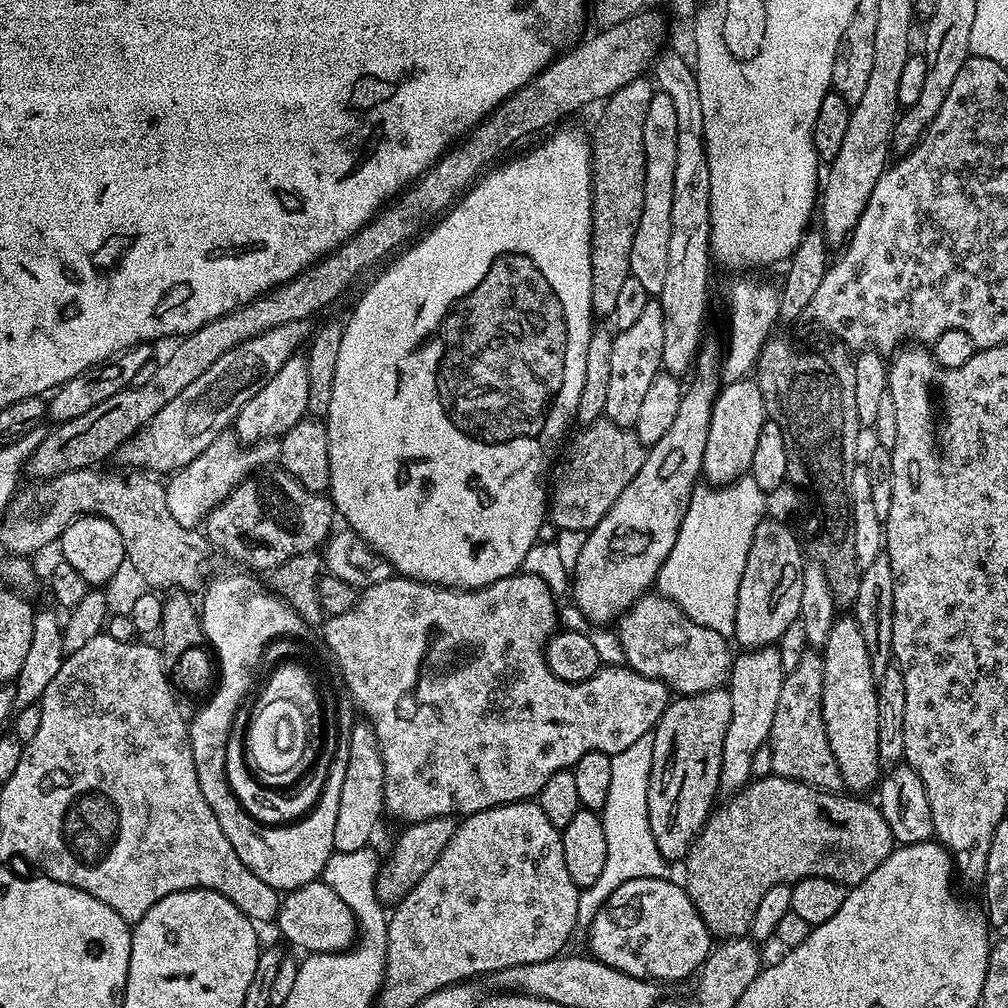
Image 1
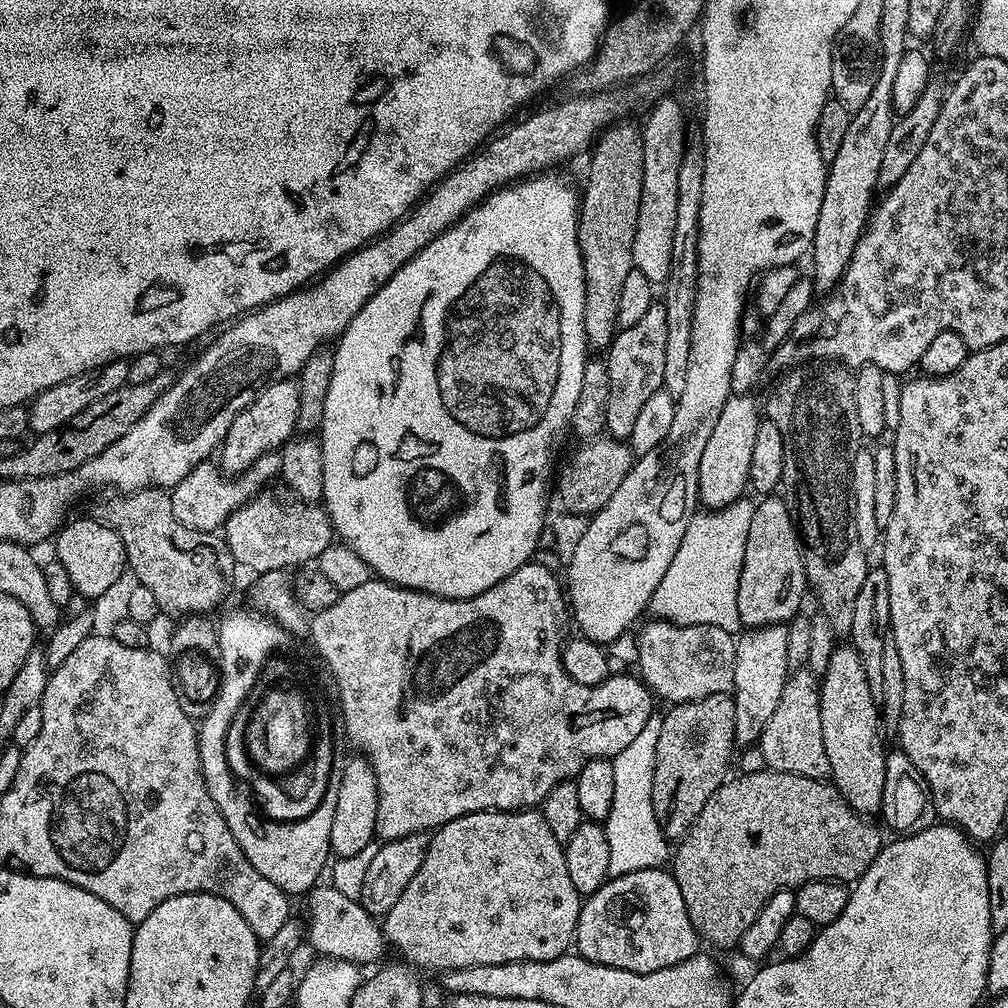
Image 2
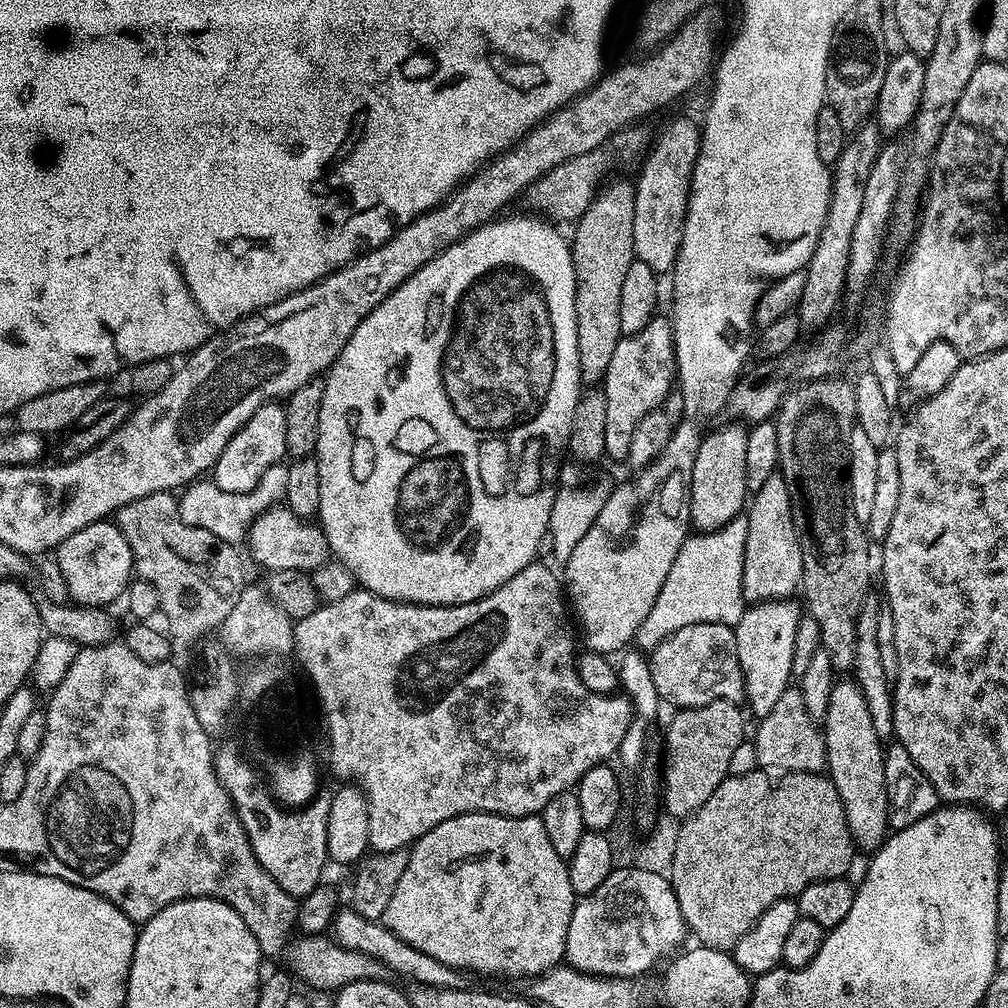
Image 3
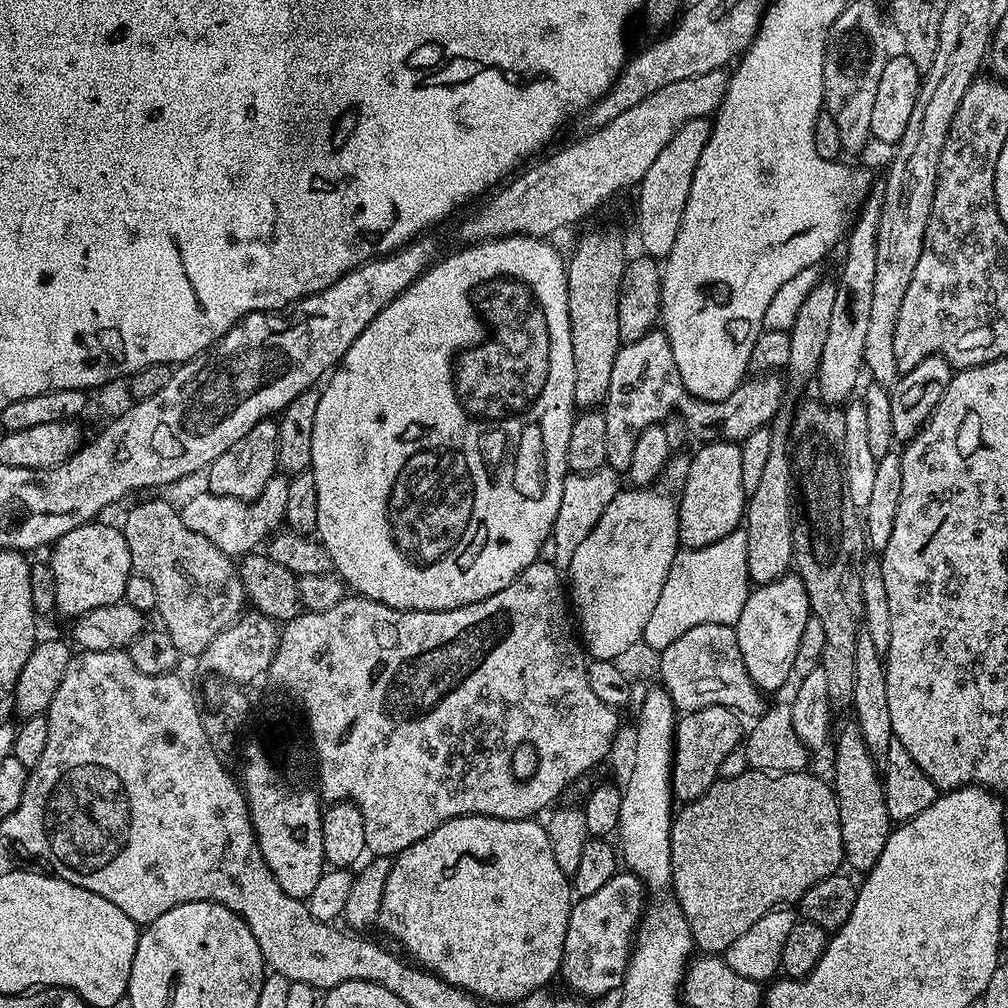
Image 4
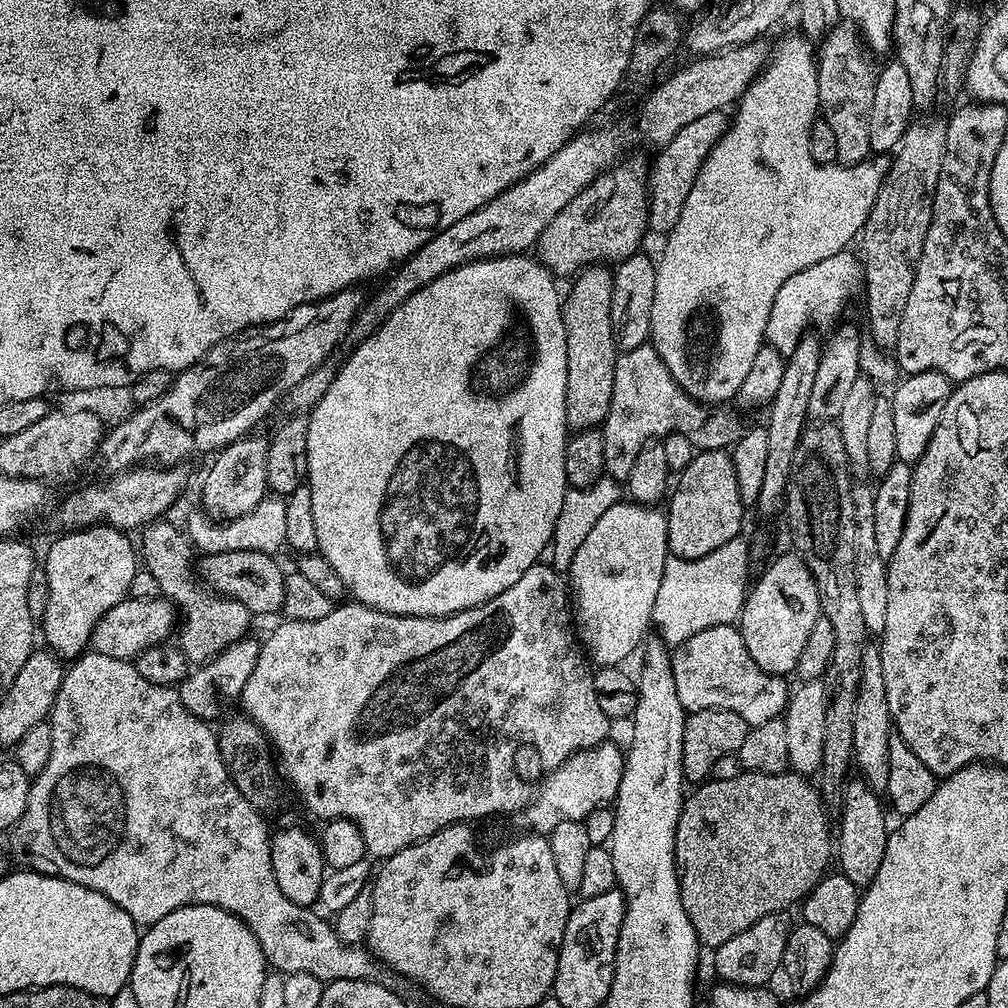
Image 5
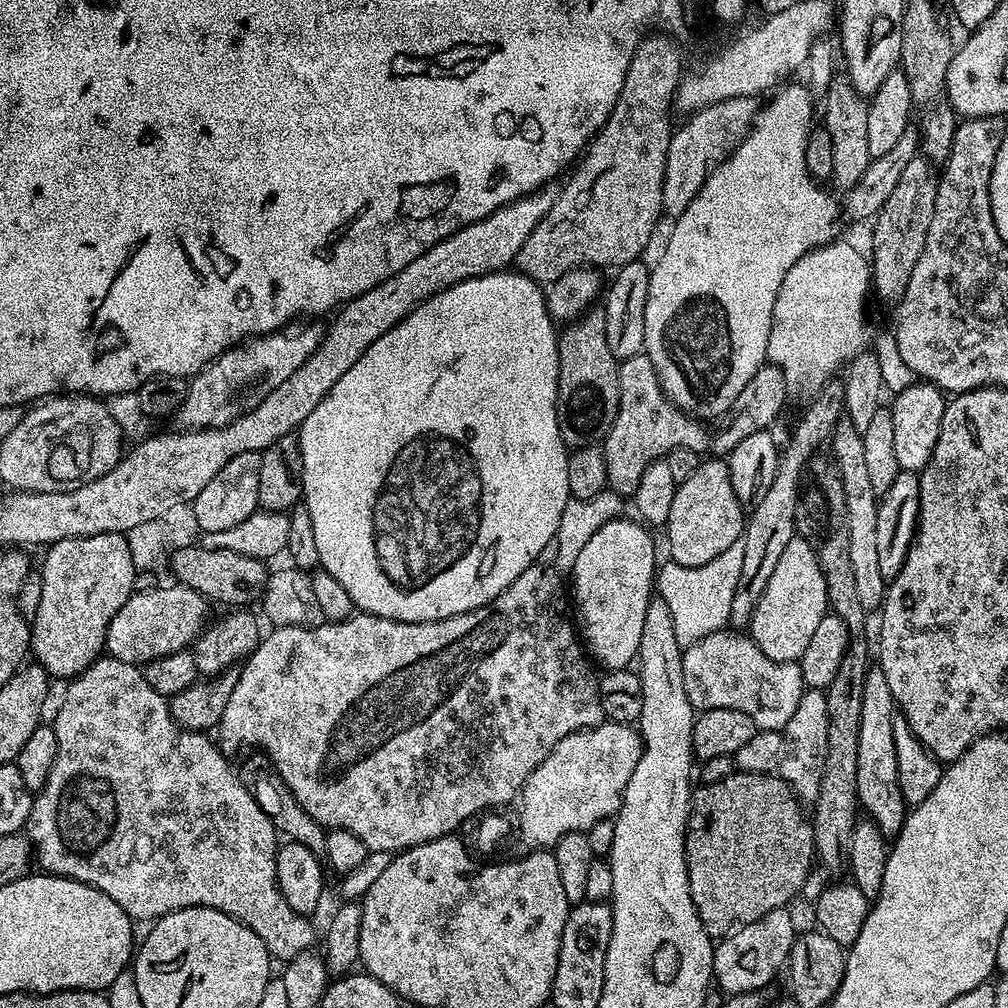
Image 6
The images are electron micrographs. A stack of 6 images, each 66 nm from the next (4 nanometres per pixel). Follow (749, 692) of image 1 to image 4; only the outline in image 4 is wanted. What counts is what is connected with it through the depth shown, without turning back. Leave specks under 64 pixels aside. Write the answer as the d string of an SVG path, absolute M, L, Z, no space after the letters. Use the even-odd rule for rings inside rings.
M799 575L780 576L774 582L753 587L746 598L746 606L742 606L742 614L734 625L738 638L738 650L742 654L742 662L746 666L746 674L760 689L761 693L776 692L788 676L793 675L794 654L798 654L798 642L802 642L802 630L806 630L806 622L810 615L806 586Z

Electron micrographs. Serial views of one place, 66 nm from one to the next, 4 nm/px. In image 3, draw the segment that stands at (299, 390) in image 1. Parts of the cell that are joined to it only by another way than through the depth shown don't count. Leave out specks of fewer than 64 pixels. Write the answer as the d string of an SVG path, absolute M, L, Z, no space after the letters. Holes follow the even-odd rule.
M280 402L263 404L258 406L258 410L254 410L254 414L250 414L250 418L236 431L234 438L226 442L226 450L222 450L218 462L212 467L210 479L213 484L217 484L230 494L249 492L270 466L281 463L287 456L284 404Z

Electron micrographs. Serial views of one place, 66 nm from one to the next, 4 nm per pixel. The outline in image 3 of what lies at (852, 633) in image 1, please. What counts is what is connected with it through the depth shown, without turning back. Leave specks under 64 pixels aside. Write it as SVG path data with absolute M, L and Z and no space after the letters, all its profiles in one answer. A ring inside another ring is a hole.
M840 678L830 690L830 706L822 721L826 746L826 775L842 802L853 841L868 854L875 853L889 835L888 795L886 794L885 745L874 730L870 710L859 684L852 678Z

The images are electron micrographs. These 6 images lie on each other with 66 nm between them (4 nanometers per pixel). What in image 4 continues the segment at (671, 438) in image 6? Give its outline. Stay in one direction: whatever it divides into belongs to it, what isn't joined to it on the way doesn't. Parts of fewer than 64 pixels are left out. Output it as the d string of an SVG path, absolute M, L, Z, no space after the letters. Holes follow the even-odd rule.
M662 330L647 332L629 344L621 343L610 374L610 390L602 411L606 418L607 467L619 474L627 473L634 454L638 434L655 424L663 424L672 413L679 413L688 422L688 435L697 441L712 444L715 440L742 442L754 430L766 428L785 405L786 384L776 374L756 374L738 385L734 394L719 402L698 400L686 390L678 366L674 366L674 352Z

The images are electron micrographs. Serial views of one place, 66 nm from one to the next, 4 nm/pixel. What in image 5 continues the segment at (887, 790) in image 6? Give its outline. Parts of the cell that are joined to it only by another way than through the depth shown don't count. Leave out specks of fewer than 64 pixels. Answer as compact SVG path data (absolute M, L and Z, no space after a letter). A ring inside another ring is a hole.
M876 642L862 650L862 678L858 682L858 702L854 702L854 757L859 775L873 790L884 790L890 778L890 734L894 731L890 706L886 702L886 682L882 678L882 654Z

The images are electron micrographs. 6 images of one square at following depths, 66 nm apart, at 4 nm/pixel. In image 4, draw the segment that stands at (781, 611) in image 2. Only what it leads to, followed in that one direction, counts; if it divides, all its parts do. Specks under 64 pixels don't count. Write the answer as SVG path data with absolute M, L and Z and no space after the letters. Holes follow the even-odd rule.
M780 407L771 422L770 455L758 486L747 497L743 523L748 530L748 579L759 586L789 575L794 564L792 554L792 434L793 409Z

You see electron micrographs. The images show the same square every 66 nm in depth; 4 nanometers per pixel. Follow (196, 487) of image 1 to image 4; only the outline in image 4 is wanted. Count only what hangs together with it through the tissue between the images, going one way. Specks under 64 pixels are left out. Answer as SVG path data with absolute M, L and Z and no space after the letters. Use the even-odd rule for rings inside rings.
M273 474L270 482L266 482L266 490L253 500L238 500L216 496L207 490L201 490L197 496L192 496L184 505L179 505L178 511L182 522L194 530L194 534L202 534L208 538L218 550L222 550L233 558L243 558L255 553L256 548L265 543L284 524L286 514L286 497L288 494L289 477L284 474Z

